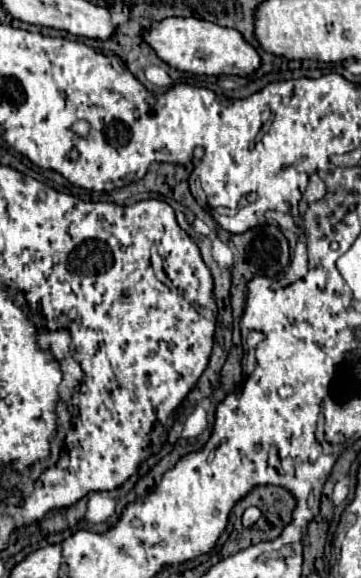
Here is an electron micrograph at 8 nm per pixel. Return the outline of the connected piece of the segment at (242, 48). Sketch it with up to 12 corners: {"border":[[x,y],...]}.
{"border":[[197,18],[145,34],[181,72],[253,76],[257,50],[237,30]]}

